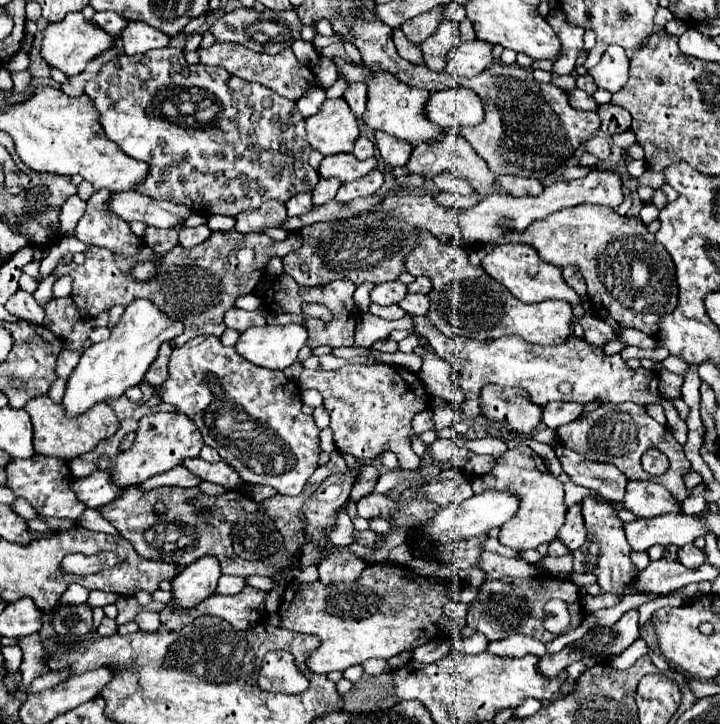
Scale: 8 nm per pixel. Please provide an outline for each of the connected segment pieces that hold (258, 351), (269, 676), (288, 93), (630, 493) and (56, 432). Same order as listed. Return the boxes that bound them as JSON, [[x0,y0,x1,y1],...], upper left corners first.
[[236,323,308,369],[258,651,309,692],[198,43,316,101],[624,481,680,517],[24,395,120,461]]

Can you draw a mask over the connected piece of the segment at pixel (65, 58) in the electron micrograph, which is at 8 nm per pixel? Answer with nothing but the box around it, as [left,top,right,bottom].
[42,13,114,75]

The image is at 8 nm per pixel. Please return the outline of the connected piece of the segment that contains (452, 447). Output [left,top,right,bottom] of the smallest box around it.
[430,439,458,465]

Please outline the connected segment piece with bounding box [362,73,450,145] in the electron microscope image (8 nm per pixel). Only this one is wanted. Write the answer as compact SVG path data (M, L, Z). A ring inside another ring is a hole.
M374 73L374 79L368 81L368 107L362 119L368 127L394 135L398 139L404 139L412 145L434 143L450 129L440 127L426 117L426 103L428 103L428 91L406 87L404 83L398 83L396 77L390 77L390 73L384 73L384 75Z

